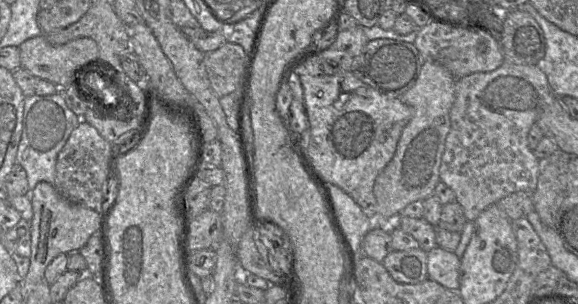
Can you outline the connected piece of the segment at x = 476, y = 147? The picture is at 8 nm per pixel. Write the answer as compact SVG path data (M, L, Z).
M503 63L500 67L490 72L477 72L457 79L455 81L454 89L455 100L450 110L450 130L445 140L445 148L439 168L439 178L441 182L445 183L454 191L456 199L455 202L459 203L463 208L467 221L474 222L483 210L496 204L505 196L515 192L534 192L537 186L539 160L528 147L527 135L531 126L536 123L541 112L554 94L549 87L546 75L537 65L515 65L510 63Z

